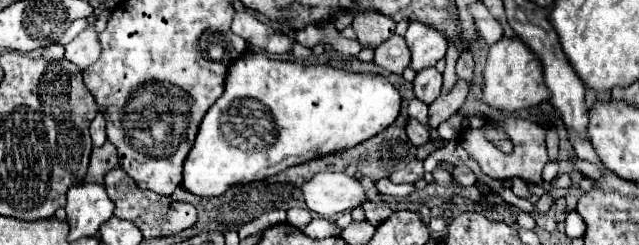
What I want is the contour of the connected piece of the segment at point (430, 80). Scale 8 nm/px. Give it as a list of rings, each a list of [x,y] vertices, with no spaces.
[[[434,67],[420,71],[414,79],[414,95],[426,105],[430,105],[440,95],[440,87],[442,87],[442,75]]]

